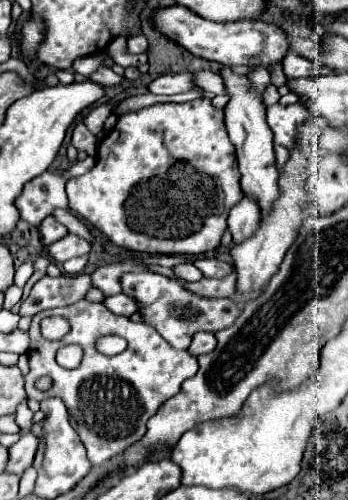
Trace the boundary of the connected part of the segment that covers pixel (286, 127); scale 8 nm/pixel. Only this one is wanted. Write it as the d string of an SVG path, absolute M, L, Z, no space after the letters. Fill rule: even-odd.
M276 103L266 109L266 121L274 133L274 141L284 145L286 149L292 149L292 145L294 145L296 127L310 117L312 117L310 109L306 109L300 103L288 105L288 107Z

